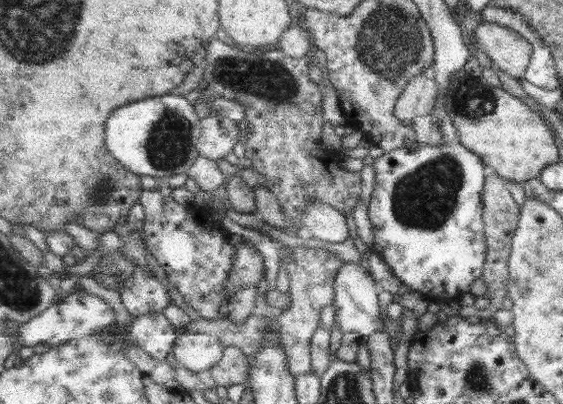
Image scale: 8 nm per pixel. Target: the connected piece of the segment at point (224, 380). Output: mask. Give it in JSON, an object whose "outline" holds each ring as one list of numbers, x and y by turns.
{"outline":[[226,346,225,355,218,365,211,369,217,386,246,385,250,379,250,357,242,349]]}

